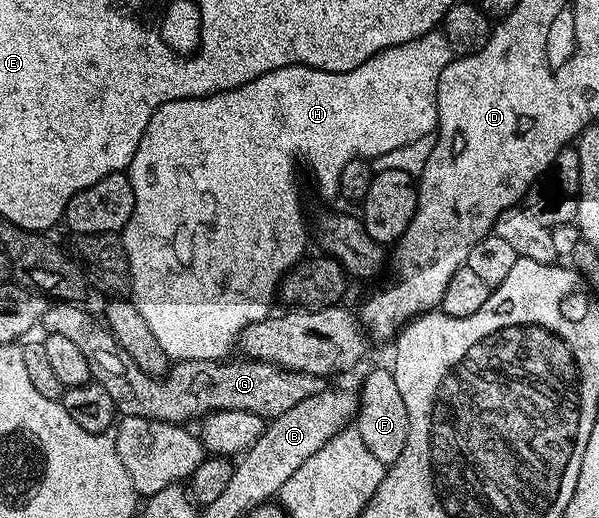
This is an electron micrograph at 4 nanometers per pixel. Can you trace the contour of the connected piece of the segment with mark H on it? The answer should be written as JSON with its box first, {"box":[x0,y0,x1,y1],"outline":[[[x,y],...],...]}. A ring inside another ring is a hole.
{"box":[123,30,454,361],"outline":[[[434,30],[423,34],[419,38],[415,38],[406,44],[399,46],[391,46],[384,48],[379,54],[375,54],[367,62],[363,62],[363,66],[355,66],[355,70],[350,72],[324,72],[318,68],[307,68],[304,66],[294,66],[292,68],[280,68],[279,70],[271,70],[267,74],[263,74],[259,78],[255,78],[251,82],[247,82],[238,88],[232,88],[226,92],[216,92],[213,96],[200,96],[199,98],[191,98],[190,100],[172,100],[167,102],[165,107],[155,110],[155,114],[151,114],[151,122],[147,122],[147,126],[143,130],[143,138],[139,138],[139,146],[133,155],[133,161],[128,166],[133,181],[133,189],[135,190],[135,210],[131,214],[131,218],[126,222],[123,229],[123,243],[125,245],[125,253],[127,254],[127,262],[129,263],[128,275],[133,276],[133,293],[131,299],[133,305],[141,309],[143,314],[143,322],[147,322],[147,326],[151,329],[151,334],[155,334],[155,342],[159,342],[159,346],[169,356],[170,361],[179,360],[223,360],[230,355],[229,352],[240,341],[241,332],[247,330],[247,326],[251,326],[255,322],[265,319],[270,315],[273,304],[273,296],[278,295],[279,285],[285,277],[286,272],[290,272],[297,263],[306,255],[305,243],[311,240],[311,232],[305,229],[305,212],[301,209],[301,192],[297,189],[297,159],[309,160],[309,168],[313,171],[313,176],[317,179],[317,188],[325,196],[337,196],[339,192],[339,174],[343,174],[343,164],[349,160],[360,160],[362,158],[374,158],[373,156],[385,156],[388,152],[393,152],[396,148],[405,148],[408,144],[413,144],[416,140],[421,140],[425,135],[432,133],[437,127],[437,83],[439,82],[439,74],[443,74],[445,67],[449,65],[449,61],[454,59],[454,54],[449,48],[449,43],[445,37],[444,31]]]}

